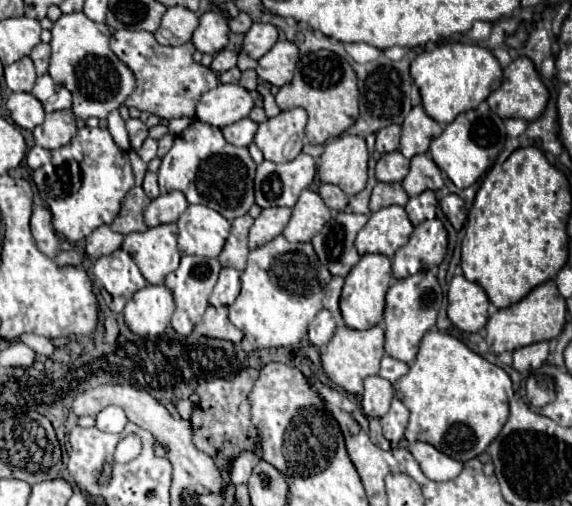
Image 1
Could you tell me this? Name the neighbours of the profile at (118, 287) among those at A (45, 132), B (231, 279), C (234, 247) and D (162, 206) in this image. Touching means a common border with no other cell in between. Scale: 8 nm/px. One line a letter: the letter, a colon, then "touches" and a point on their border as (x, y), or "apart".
A: apart
B: apart
C: apart
D: apart

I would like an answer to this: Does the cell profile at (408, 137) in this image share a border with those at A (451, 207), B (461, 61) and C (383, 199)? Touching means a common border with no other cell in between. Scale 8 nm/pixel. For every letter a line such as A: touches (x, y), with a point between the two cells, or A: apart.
A: apart
B: touches (430, 115)
C: apart

